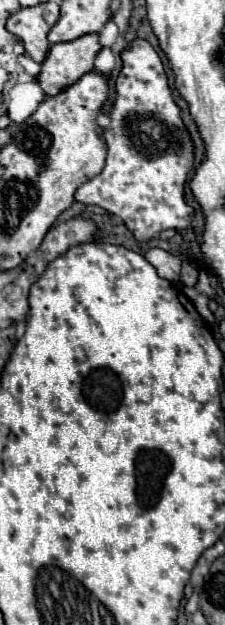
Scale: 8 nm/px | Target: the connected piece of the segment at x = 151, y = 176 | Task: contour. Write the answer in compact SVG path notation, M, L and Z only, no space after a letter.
M135 39L129 45L129 49L123 51L121 59L123 59L123 69L115 83L117 99L109 113L111 121L105 129L105 141L109 147L107 163L97 177L89 179L77 189L75 199L85 205L99 205L105 211L121 217L123 223L133 231L137 241L147 241L155 233L161 233L165 229L175 229L175 231L185 229L195 215L195 209L187 205L183 199L185 179L193 167L193 143L183 127L181 111L173 101L171 89L167 85L167 75L163 71L163 63L155 53L155 49L145 39Z

